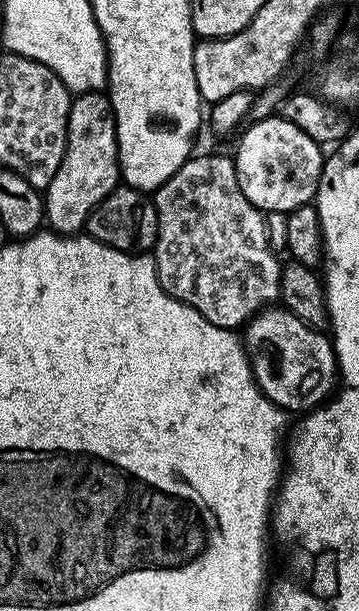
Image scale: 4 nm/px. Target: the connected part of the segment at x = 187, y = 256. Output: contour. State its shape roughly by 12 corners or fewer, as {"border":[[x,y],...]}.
{"border":[[234,160],[154,190],[159,282],[239,331],[283,265]]}

